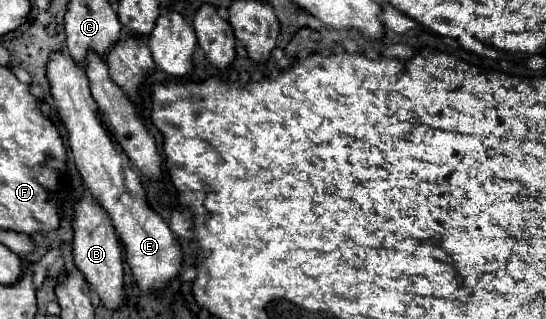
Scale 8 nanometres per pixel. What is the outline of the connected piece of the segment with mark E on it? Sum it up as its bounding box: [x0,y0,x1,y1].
[46,50,180,290]

